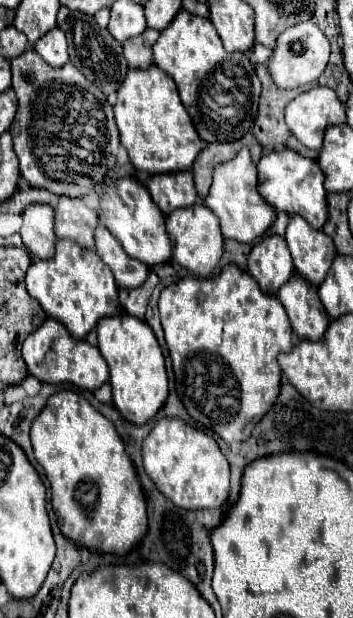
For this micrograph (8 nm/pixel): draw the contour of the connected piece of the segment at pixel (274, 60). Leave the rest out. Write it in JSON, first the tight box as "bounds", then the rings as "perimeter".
{"bounds":[269,21,329,89],"perimeter":[[[305,21],[305,23],[299,23],[295,27],[285,29],[279,35],[275,53],[269,59],[269,73],[271,73],[277,87],[295,89],[295,87],[303,87],[303,85],[313,83],[325,71],[327,59],[329,59],[327,37],[323,35],[323,31],[313,21]]]}

